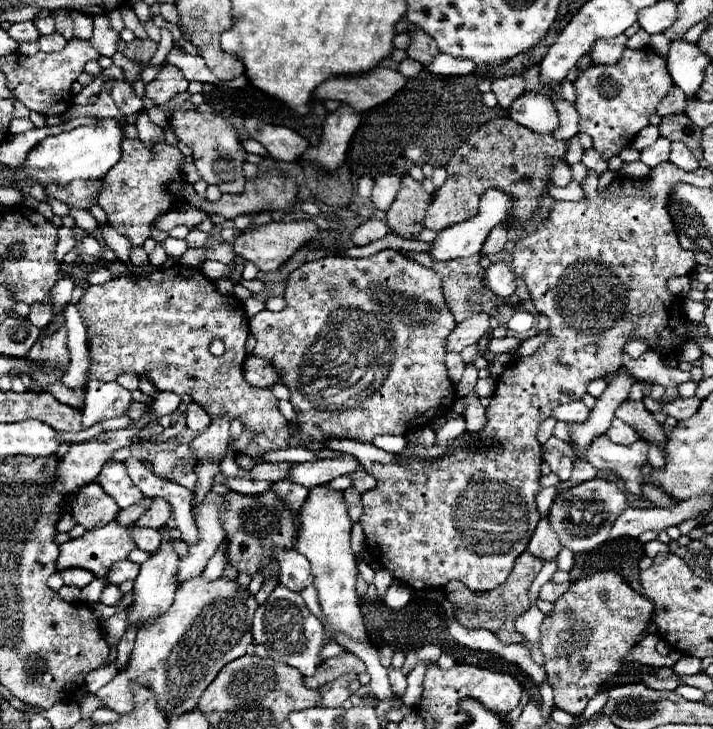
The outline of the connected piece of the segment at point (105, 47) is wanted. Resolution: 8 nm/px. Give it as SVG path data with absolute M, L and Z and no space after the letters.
M97 15L97 17L95 17L93 35L91 35L91 43L93 43L93 47L99 51L99 55L113 57L113 55L117 53L119 41L121 41L121 37L119 37L119 33L109 25L109 17L107 17L107 15Z

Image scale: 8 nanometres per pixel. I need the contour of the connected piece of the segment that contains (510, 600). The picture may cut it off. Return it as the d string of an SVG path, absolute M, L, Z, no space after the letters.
M523 551L519 557L517 557L517 563L513 565L513 571L509 573L509 579L493 589L493 591L483 591L483 593L475 593L475 591L469 591L465 585L461 585L459 581L449 581L443 591L445 591L445 597L453 603L455 607L455 617L461 625L465 625L467 629L489 629L489 631L497 631L499 639L503 643L519 643L521 637L517 635L517 631L513 631L513 619L515 615L521 615L529 609L529 585L533 583L533 579L537 577L537 573L541 571L545 561L541 559L533 559L533 555L529 555L527 551Z

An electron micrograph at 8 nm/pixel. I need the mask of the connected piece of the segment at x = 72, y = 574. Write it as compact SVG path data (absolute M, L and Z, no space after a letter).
M69 569L69 571L61 571L61 577L65 581L65 585L73 585L73 587L85 587L89 585L89 581L95 577L91 571L77 571L77 569Z

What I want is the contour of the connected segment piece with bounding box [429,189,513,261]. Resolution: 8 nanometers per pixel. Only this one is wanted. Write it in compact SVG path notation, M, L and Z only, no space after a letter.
M489 189L481 195L481 201L479 201L479 213L469 219L469 221L463 221L463 223L457 223L449 229L443 229L439 233L439 237L433 241L433 249L431 249L431 257L435 259L441 259L441 261L447 261L447 259L457 259L457 257L469 257L469 255L475 255L481 251L489 231L497 225L497 223L503 223L509 219L509 211L511 211L511 205L513 205L513 197L505 191L497 191L497 189Z

